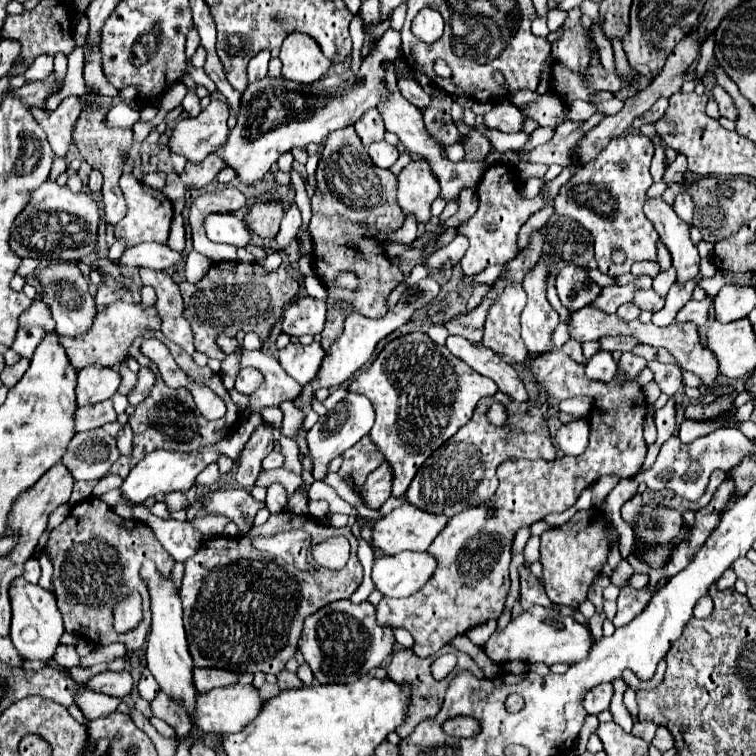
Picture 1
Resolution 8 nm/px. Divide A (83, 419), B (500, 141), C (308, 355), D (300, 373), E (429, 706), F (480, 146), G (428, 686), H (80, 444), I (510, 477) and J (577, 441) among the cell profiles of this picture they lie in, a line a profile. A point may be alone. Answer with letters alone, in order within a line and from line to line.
A
B
C D
E G
F
H
I
J

